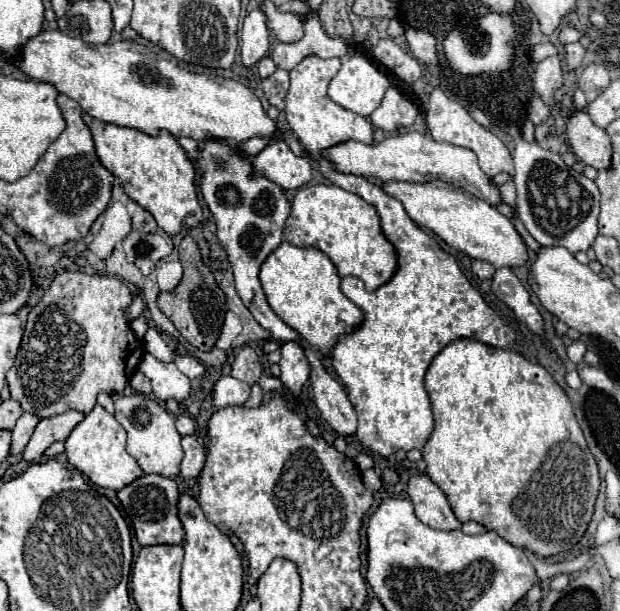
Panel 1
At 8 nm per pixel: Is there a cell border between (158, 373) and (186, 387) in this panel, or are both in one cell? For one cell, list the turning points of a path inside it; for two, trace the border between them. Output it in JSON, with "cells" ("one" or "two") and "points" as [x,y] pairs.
{"cells":"one","points":[[171,379]]}

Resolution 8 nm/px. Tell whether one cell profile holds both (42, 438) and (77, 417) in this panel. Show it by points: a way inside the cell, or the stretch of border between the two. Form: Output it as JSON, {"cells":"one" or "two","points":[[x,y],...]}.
{"cells":"one","points":[[48,429]]}

